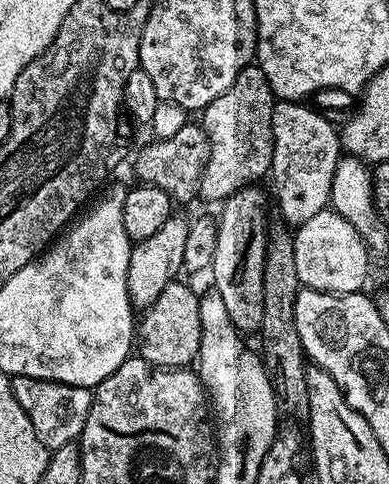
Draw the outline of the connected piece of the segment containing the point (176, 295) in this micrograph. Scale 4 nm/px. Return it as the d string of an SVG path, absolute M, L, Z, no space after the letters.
M181 280L167 284L167 288L159 292L159 300L155 300L155 304L151 304L140 315L135 326L135 346L140 357L150 362L152 366L188 367L196 359L201 347L198 291L184 286Z

